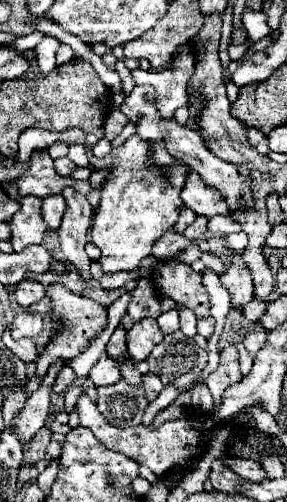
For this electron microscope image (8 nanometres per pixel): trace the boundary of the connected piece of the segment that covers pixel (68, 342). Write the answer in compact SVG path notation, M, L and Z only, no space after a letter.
M55 283L55 285L49 285L45 287L47 293L51 293L49 297L53 299L53 325L57 325L57 319L63 319L63 331L41 351L39 359L37 359L37 375L43 377L49 369L49 363L57 357L63 357L63 359L71 359L71 357L77 357L79 353L83 353L89 343L105 329L107 325L107 307L95 303L93 299L87 299L87 297L79 297L75 293L71 293L67 287Z

